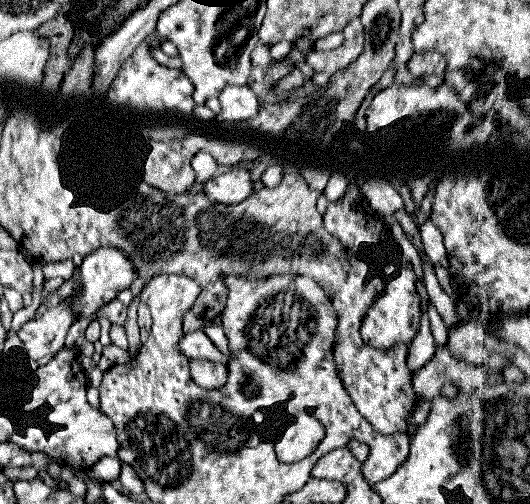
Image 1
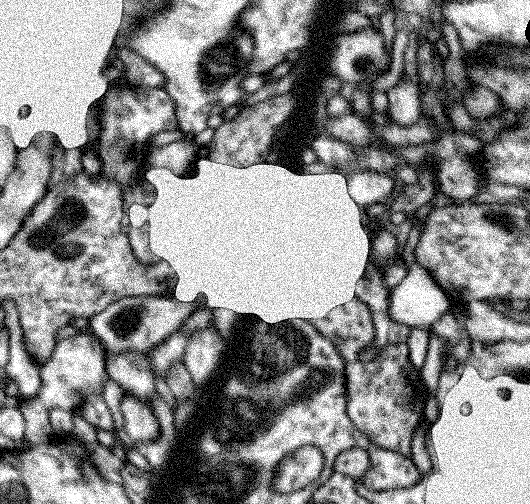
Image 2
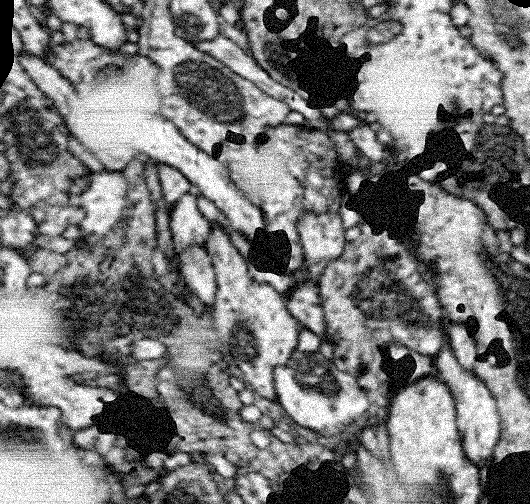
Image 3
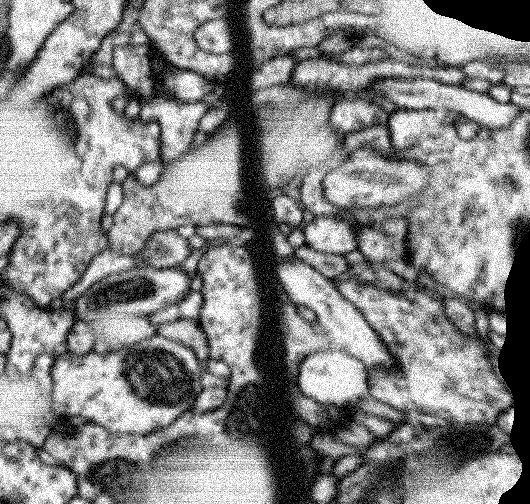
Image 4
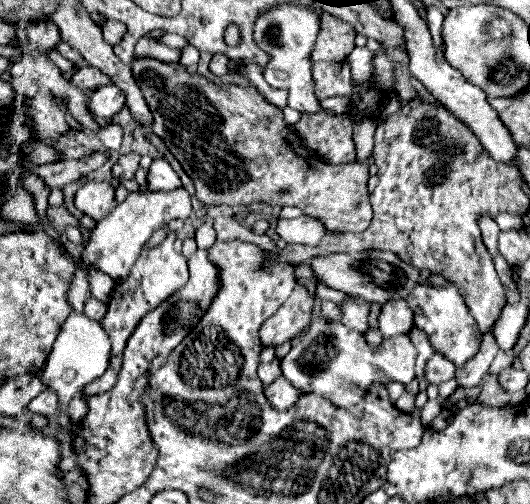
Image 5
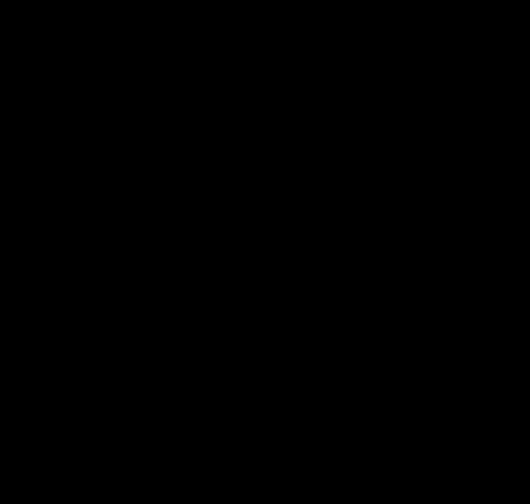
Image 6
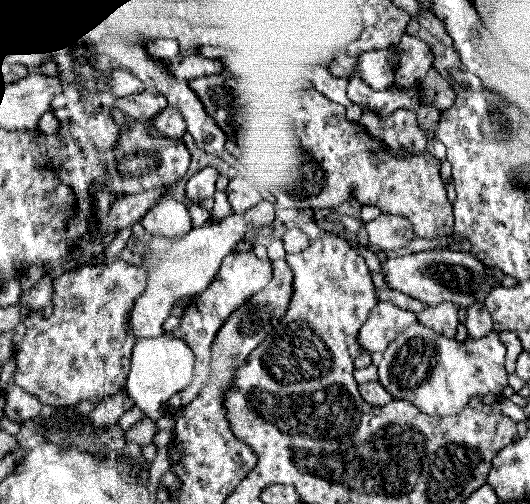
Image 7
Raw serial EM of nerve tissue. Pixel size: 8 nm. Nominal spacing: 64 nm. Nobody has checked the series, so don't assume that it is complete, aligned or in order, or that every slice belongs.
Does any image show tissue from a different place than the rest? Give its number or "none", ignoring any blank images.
3

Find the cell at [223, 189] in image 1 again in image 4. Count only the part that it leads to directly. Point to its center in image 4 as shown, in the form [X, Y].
[167, 250]

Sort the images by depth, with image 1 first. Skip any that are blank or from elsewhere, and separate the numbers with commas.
1, 2, 5, 7, 4

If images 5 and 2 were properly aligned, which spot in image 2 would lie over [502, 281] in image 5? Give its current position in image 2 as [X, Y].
[10, 337]

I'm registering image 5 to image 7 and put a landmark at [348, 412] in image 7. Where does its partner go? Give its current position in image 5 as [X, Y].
[252, 415]

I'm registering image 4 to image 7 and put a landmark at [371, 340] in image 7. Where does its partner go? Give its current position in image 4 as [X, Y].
[205, 348]

